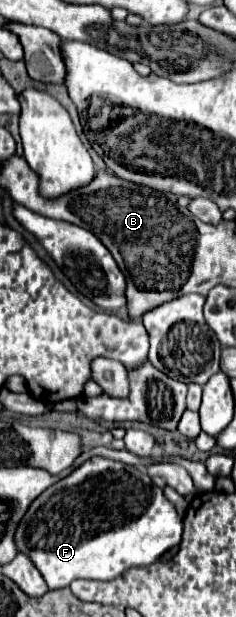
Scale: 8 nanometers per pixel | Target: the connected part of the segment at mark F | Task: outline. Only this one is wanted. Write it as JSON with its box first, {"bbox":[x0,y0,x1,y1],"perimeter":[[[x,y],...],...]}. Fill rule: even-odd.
{"bbox":[16,457,182,589],"perimeter":[[[92,457],[76,467],[68,477],[48,487],[26,511],[16,531],[16,547],[38,567],[50,589],[68,587],[74,579],[112,581],[130,567],[146,567],[182,539],[182,519],[168,503],[162,489],[152,483],[146,469],[136,469],[120,461]]]}

